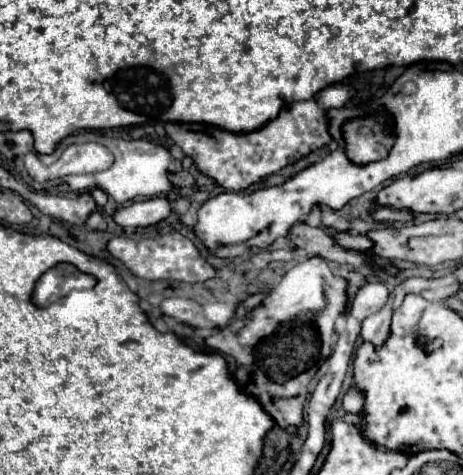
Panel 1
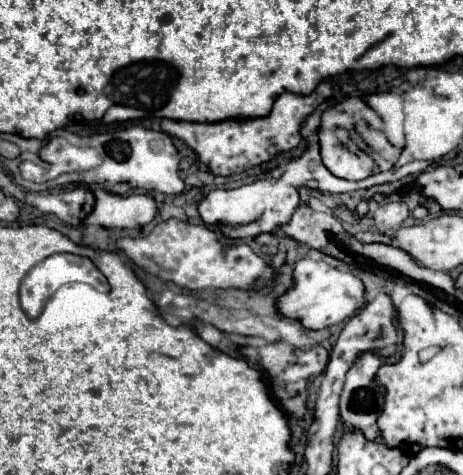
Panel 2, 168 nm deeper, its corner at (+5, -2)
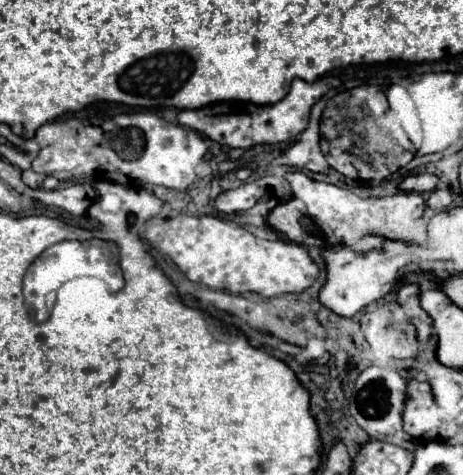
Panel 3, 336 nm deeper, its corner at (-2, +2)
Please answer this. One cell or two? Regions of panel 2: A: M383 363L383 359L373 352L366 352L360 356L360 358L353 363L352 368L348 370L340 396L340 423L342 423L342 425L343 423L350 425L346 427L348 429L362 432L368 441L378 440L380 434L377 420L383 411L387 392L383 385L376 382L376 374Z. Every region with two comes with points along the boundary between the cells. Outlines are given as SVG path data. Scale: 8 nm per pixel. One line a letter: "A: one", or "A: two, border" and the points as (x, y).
A: one

